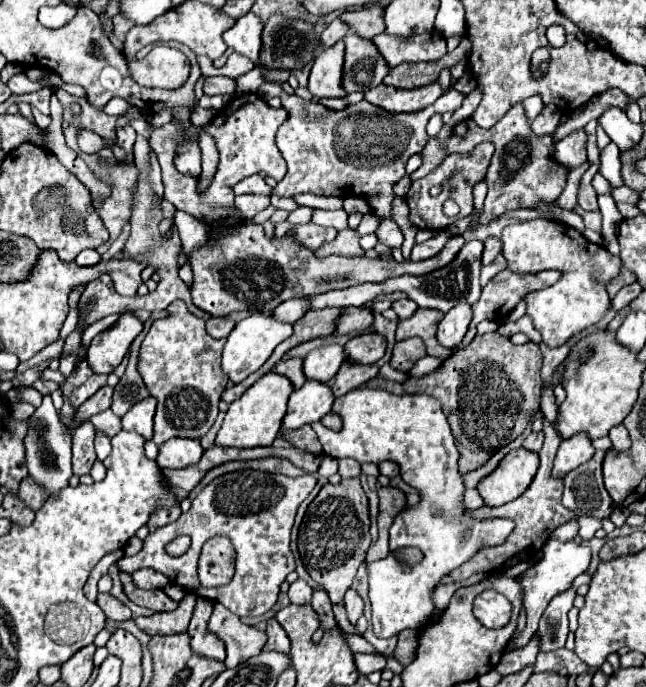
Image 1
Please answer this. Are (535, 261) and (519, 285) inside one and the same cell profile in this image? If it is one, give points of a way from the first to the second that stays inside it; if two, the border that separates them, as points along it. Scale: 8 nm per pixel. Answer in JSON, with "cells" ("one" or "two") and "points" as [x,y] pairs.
{"cells":"two","points":[[508,267],[520,275],[531,275],[545,270],[556,270],[562,273],[556,284],[536,292],[531,292],[526,297]]}

